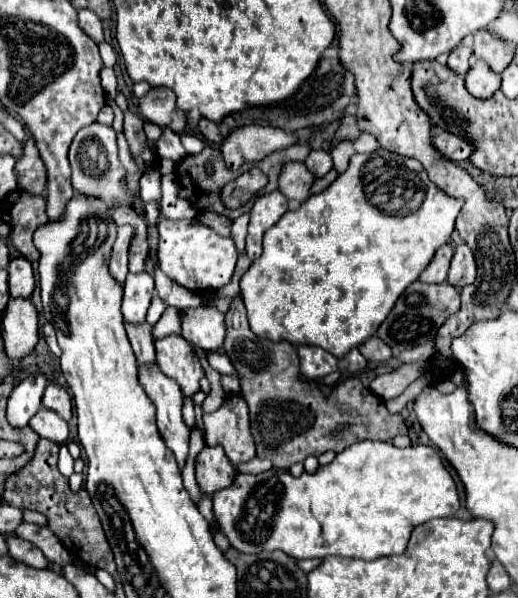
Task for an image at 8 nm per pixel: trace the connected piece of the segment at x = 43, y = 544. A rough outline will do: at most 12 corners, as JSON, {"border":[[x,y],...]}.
{"border":[[20,523],[16,535],[36,545],[50,561],[70,563],[58,537],[36,523]]}

